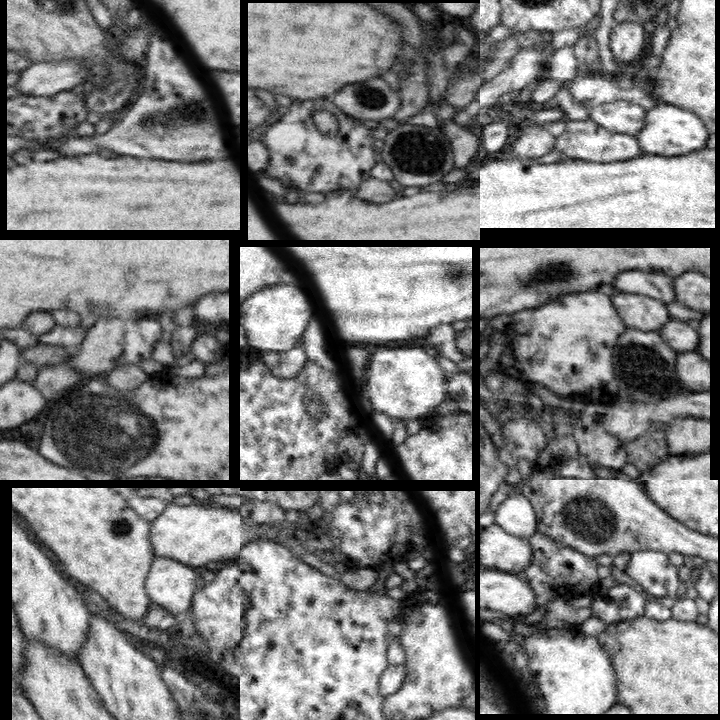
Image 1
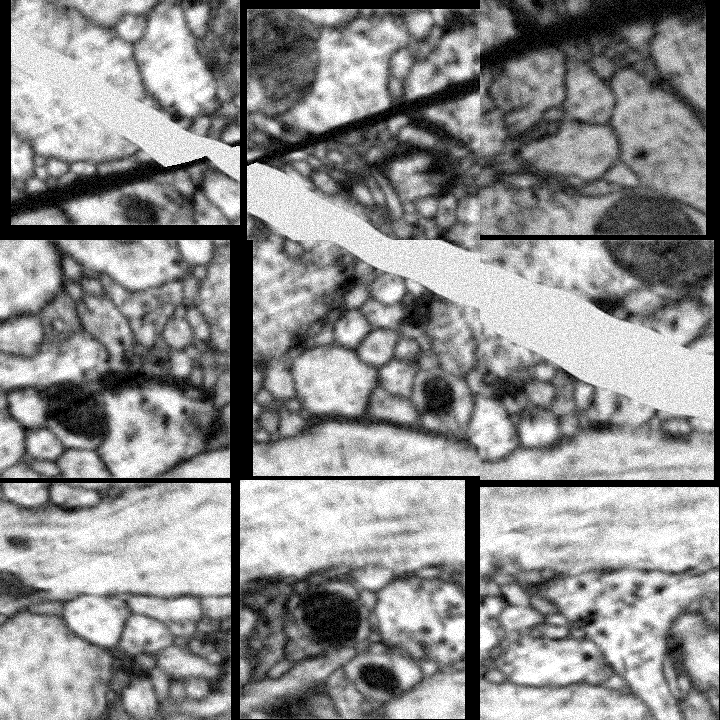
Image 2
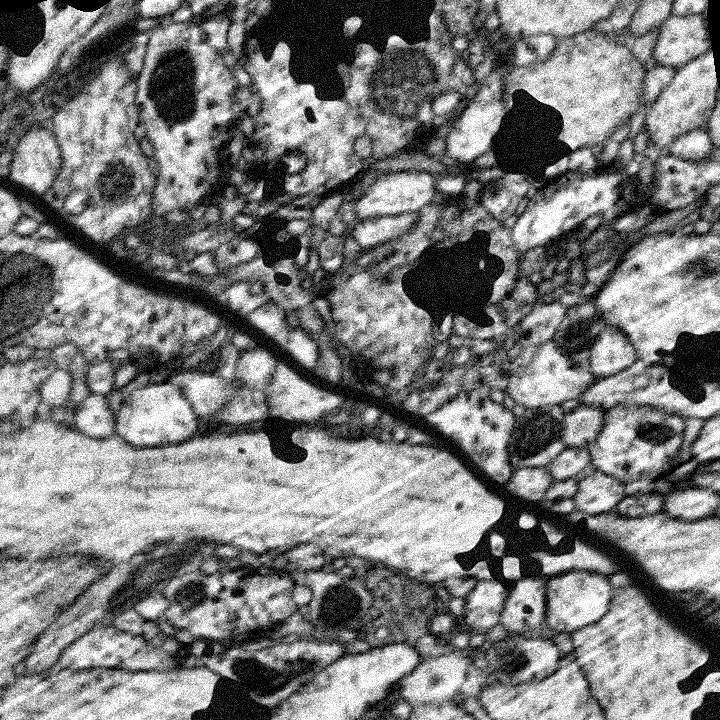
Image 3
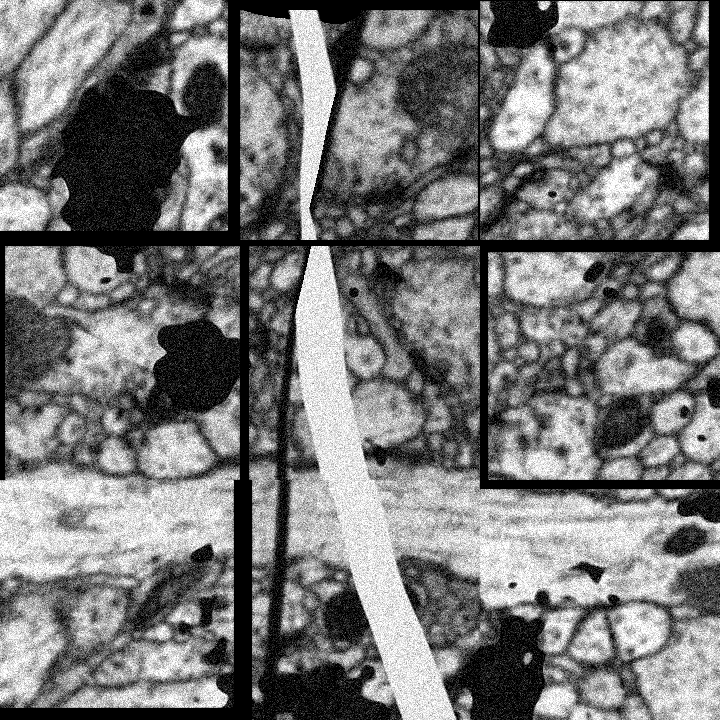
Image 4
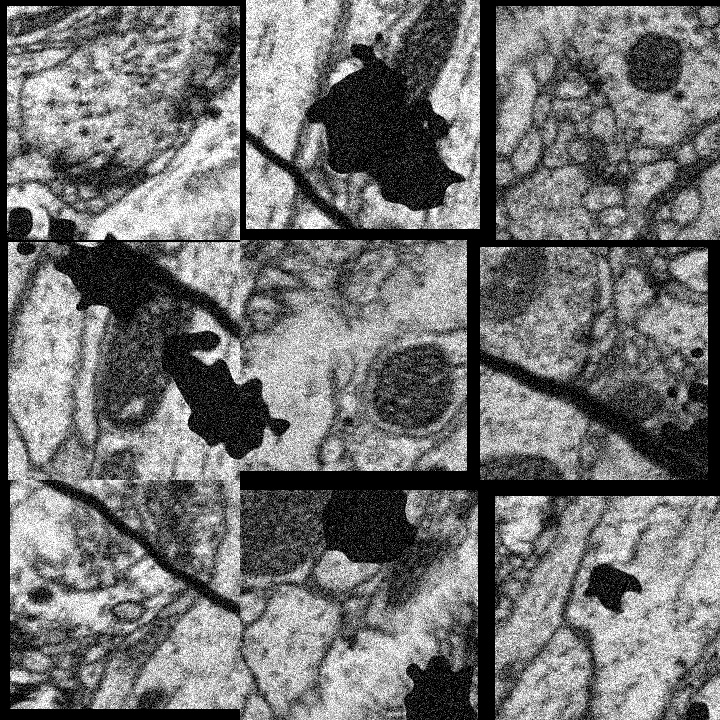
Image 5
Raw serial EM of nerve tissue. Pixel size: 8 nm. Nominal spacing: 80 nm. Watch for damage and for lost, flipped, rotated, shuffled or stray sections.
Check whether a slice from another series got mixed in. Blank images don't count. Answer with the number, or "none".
5

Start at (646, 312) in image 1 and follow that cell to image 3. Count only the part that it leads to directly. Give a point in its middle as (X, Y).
(528, 487)

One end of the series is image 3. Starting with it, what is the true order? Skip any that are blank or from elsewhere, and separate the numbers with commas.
3, 4, 2, 1

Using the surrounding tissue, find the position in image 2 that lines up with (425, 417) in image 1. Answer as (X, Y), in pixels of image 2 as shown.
(301, 346)

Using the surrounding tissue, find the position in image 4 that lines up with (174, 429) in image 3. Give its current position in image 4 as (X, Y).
(189, 464)

